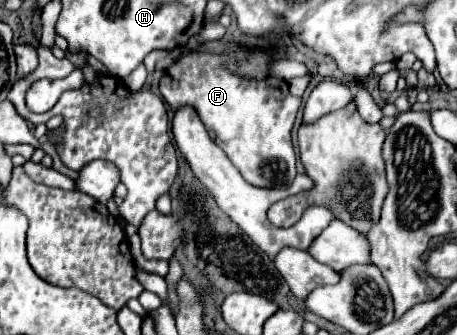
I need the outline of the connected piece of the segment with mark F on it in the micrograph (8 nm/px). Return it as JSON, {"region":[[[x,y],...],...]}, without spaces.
{"region":[[[191,52],[171,65],[160,80],[160,94],[176,110],[182,104],[196,108],[212,140],[220,142],[226,156],[248,184],[260,188],[282,188],[296,176],[296,154],[290,130],[294,126],[300,98],[288,92],[288,82],[268,76],[266,80],[238,76],[228,68],[224,54]]]}

